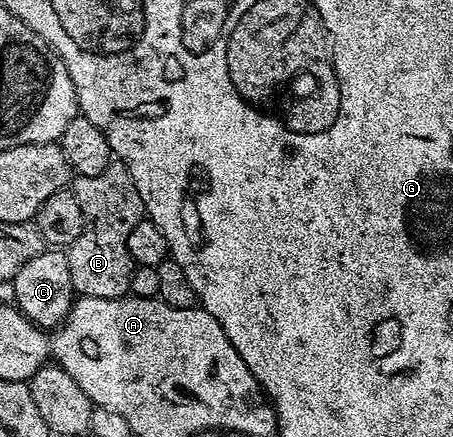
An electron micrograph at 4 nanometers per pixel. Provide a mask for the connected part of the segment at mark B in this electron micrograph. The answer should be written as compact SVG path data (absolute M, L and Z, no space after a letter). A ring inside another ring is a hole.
M121 164L104 168L104 172L100 172L98 176L77 175L73 179L72 189L76 200L80 200L80 212L84 212L84 232L80 232L78 239L69 246L66 255L68 268L72 272L75 295L83 298L125 298L130 294L130 276L135 268L128 252L128 235L144 218L140 192L136 192L132 176Z

